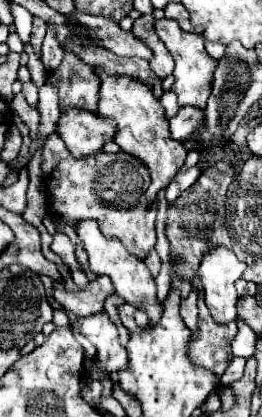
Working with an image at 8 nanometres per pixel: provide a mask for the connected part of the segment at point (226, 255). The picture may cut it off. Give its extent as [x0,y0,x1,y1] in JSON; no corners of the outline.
[199,246,245,322]

